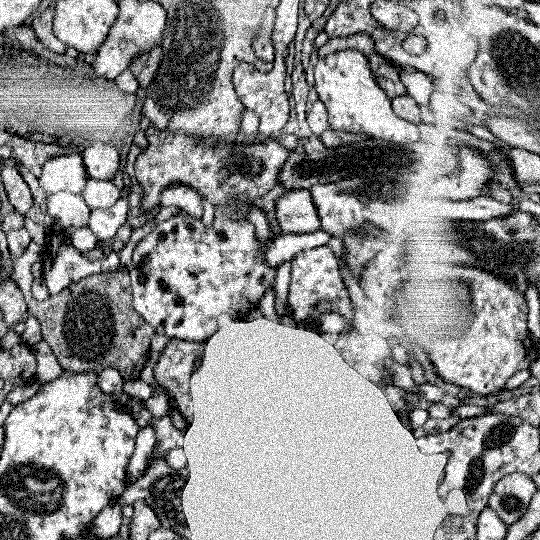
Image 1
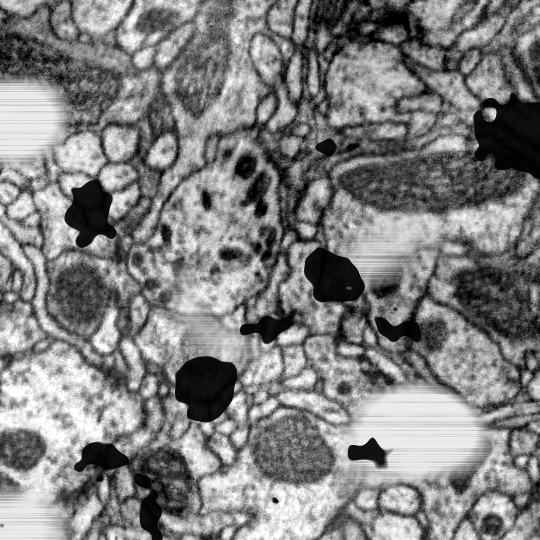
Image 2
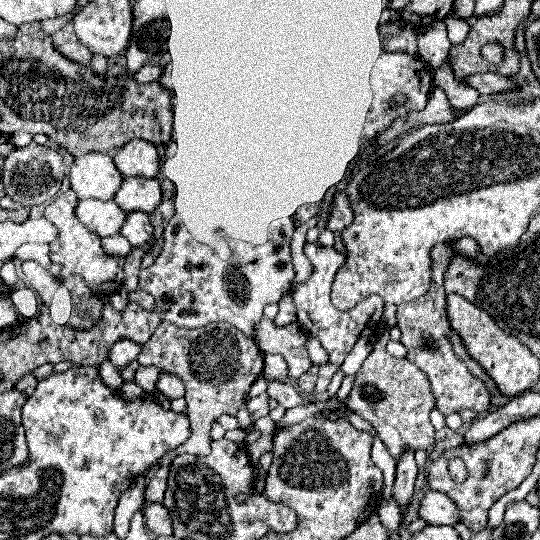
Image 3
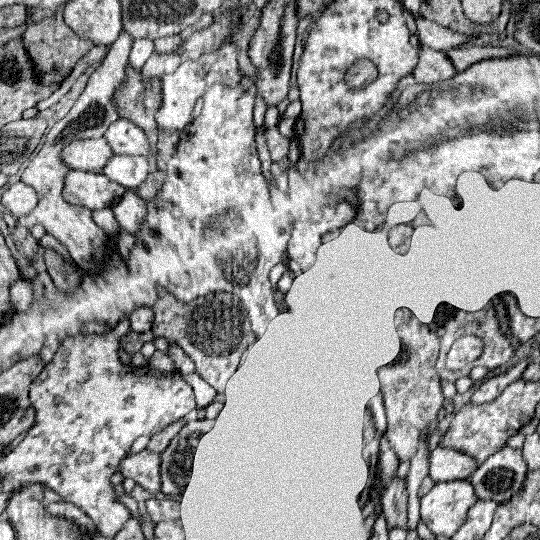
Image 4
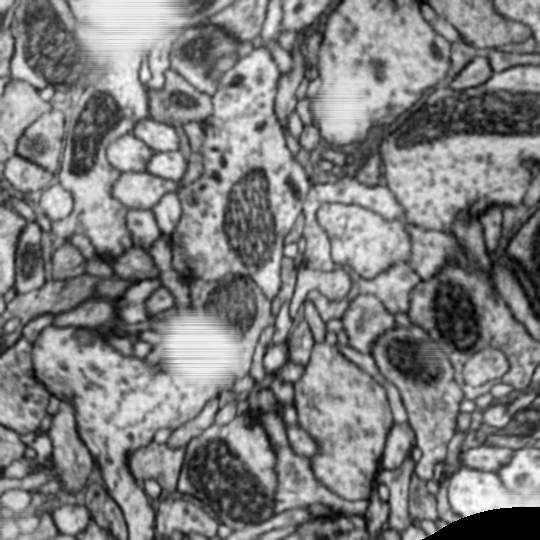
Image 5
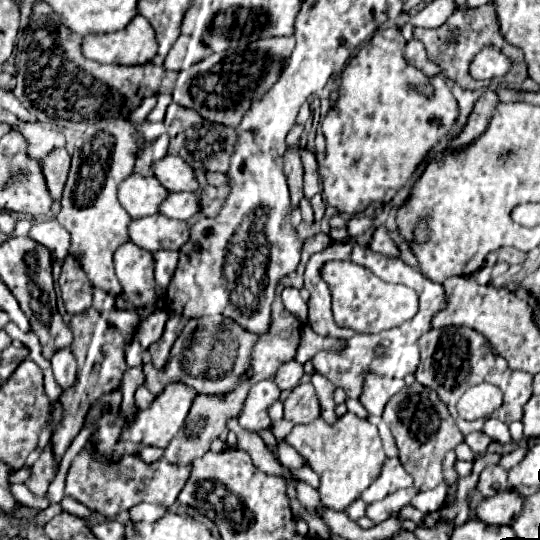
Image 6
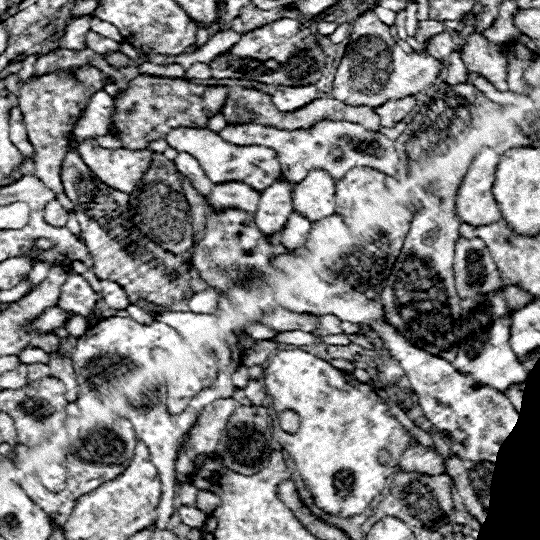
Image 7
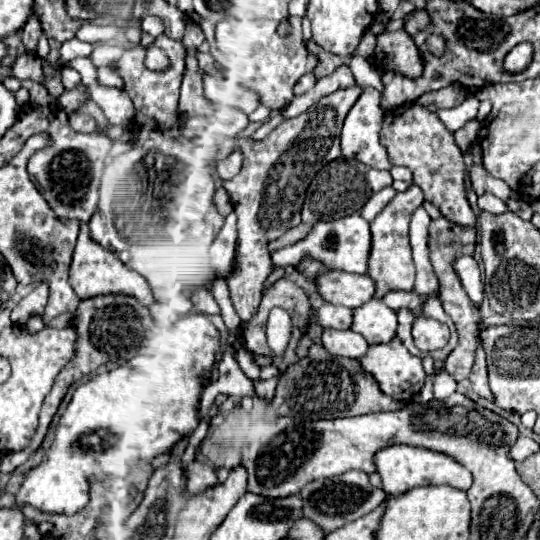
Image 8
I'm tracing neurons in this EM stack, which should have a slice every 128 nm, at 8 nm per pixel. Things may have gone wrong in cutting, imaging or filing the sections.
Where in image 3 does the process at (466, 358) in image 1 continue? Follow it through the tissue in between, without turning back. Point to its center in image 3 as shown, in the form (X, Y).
(515, 369)

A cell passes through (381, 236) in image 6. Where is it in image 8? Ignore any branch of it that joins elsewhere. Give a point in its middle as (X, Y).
(94, 270)

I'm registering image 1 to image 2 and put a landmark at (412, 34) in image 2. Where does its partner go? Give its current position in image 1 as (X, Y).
(386, 41)

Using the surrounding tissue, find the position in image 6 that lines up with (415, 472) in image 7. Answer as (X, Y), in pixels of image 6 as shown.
(414, 51)

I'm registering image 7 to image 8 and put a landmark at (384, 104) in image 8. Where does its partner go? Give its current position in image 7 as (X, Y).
(96, 142)

